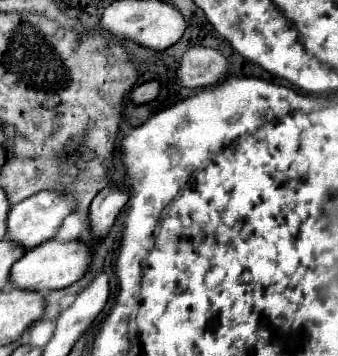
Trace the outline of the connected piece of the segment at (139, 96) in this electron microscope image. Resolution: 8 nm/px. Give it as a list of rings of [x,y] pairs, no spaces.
[[[146,81],[146,83],[142,83],[142,85],[138,85],[138,87],[134,87],[134,91],[132,91],[132,101],[134,103],[150,103],[150,101],[154,101],[156,97],[158,97],[158,93],[160,93],[160,83],[158,81]]]

